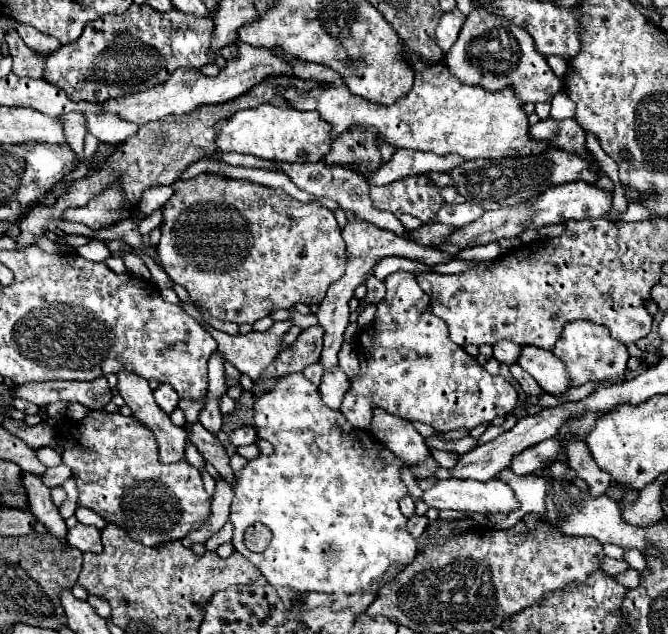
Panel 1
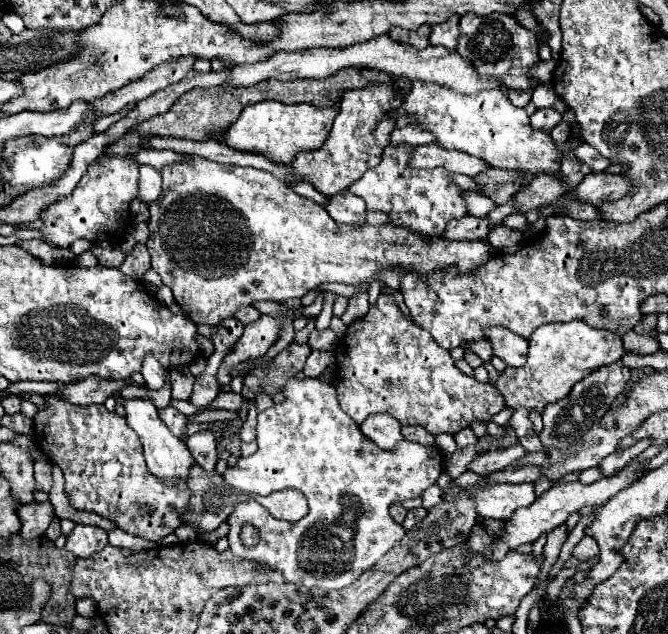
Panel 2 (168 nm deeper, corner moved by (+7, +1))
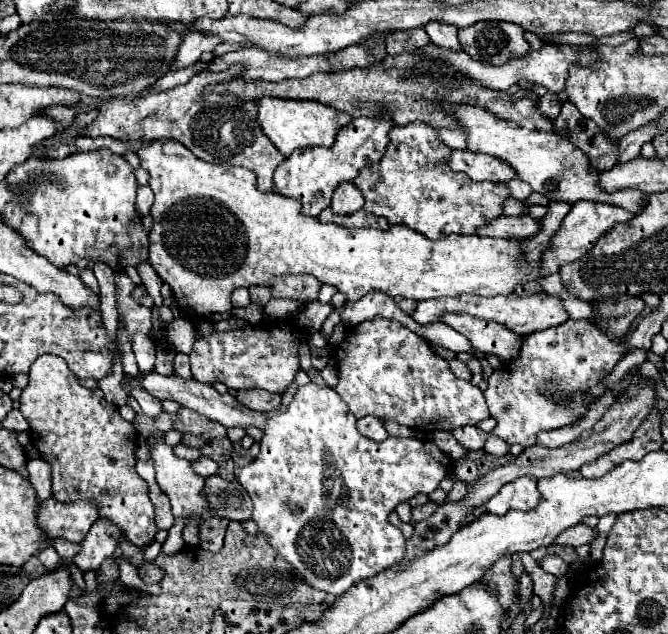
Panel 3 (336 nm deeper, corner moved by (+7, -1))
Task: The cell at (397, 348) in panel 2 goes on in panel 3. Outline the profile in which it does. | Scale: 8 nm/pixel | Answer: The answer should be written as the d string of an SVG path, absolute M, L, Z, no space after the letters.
M374 318L350 328L342 346L336 348L334 358L340 378L334 390L356 418L370 414L416 430L450 432L458 426L474 426L490 416L480 388L456 378L448 362L434 354L424 338L410 332L400 322Z

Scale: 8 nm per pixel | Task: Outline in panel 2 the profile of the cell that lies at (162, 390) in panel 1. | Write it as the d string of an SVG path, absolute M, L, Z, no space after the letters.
M146 356L144 364L142 364L142 376L146 382L148 390L160 390L166 382L166 370L160 366L160 362L154 356Z

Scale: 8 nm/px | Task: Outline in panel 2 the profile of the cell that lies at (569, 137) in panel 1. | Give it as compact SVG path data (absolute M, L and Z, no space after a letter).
M552 108L536 110L534 116L530 116L530 124L532 124L536 130L544 130L544 132L550 132L560 120L562 120L562 114L558 114L558 112L552 110Z

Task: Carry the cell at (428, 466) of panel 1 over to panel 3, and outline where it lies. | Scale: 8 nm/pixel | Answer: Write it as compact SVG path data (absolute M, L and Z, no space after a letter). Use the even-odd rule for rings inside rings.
M314 382L306 384L306 386L300 386L292 398L292 402L286 406L284 412L278 412L274 416L268 418L268 424L264 428L264 438L260 442L260 454L258 458L254 458L254 462L250 462L248 466L244 466L238 474L238 482L244 486L244 490L250 494L252 502L254 502L254 512L252 512L252 520L258 524L260 532L264 532L270 540L270 544L276 548L276 552L280 552L292 566L294 570L314 588L318 590L324 590L328 592L330 596L338 598L342 596L344 592L350 590L350 586L354 582L360 582L364 578L370 578L386 568L390 568L392 564L400 562L404 558L404 552L406 552L406 538L402 536L402 532L398 528L394 528L390 522L388 522L388 514L400 504L400 502L406 502L410 500L412 496L416 494L430 494L432 490L436 490L442 482L444 476L448 476L452 471L452 461L447 454L444 454L434 442L420 442L416 438L402 438L402 436L388 436L384 442L374 442L366 436L362 436L358 430L356 430L356 418L354 414L348 410L346 402L338 396L338 392L334 392L334 388L328 388L328 386L318 386ZM296 504L300 508L300 512L292 512L290 506Z

